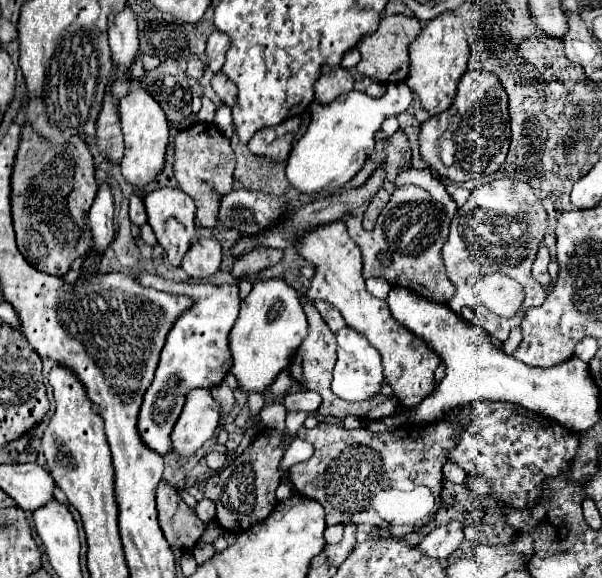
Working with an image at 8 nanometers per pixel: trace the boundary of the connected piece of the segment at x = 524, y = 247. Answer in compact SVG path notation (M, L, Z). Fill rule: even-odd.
M501 178L501 180L491 180L481 188L477 188L475 192L471 192L469 200L457 210L449 232L449 240L467 240L467 242L461 242L461 252L445 252L443 246L443 262L447 268L447 276L457 286L457 294L451 300L453 310L465 320L481 326L491 338L505 342L509 338L511 328L515 328L521 322L523 310L541 304L547 296L545 290L531 278L531 264L543 242L545 230L547 230L547 212L541 206L541 200L535 198L533 190L525 182ZM503 270L505 276L517 280L525 290L523 302L527 302L527 306L523 306L521 312L517 312L511 318L497 316L487 308L483 308L473 292L475 282L483 274L503 272Z

